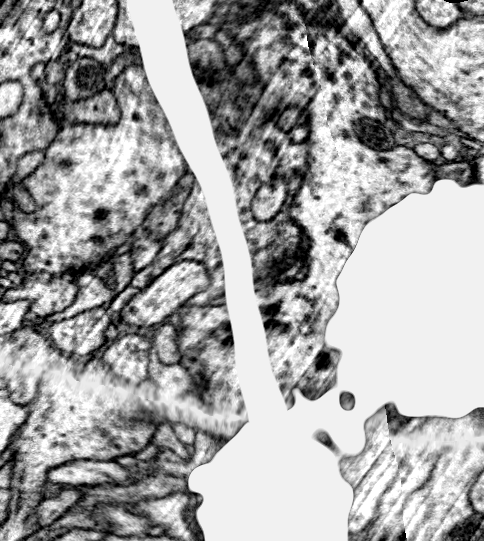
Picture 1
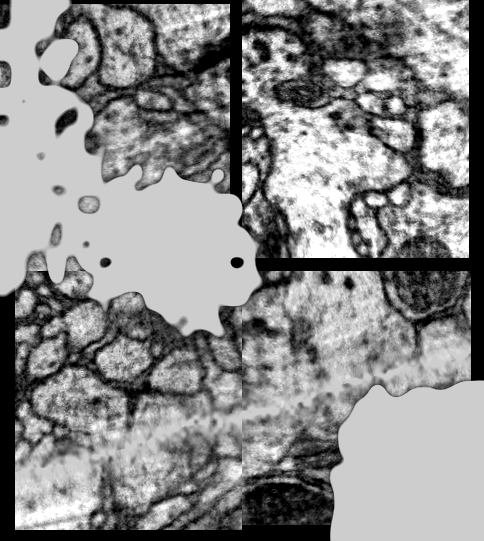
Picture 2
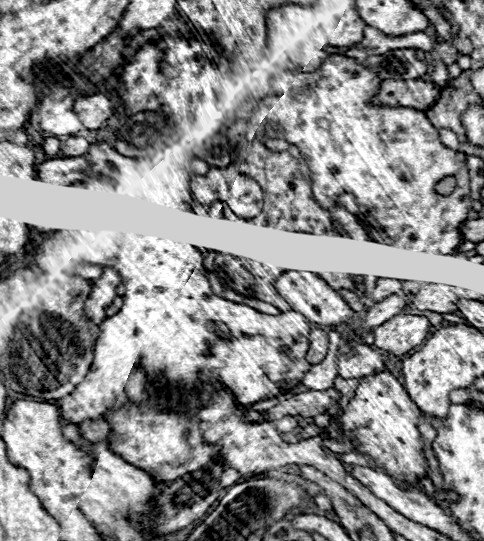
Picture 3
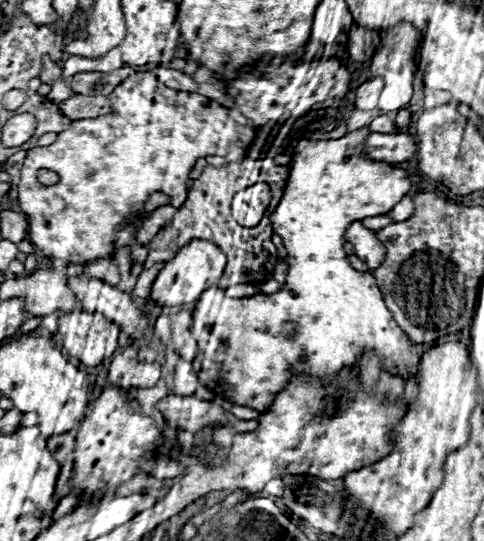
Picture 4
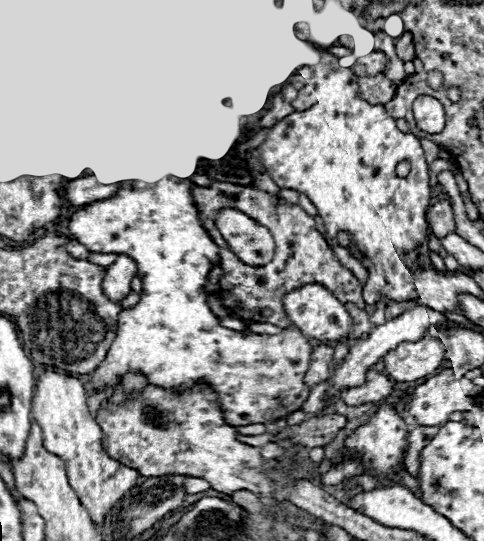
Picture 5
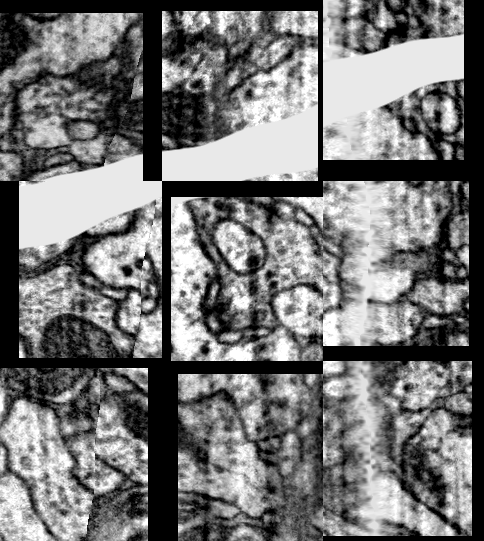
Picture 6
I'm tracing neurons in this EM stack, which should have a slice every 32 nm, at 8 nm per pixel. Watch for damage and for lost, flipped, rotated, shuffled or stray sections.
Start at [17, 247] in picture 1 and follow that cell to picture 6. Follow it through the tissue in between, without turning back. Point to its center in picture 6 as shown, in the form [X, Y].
[462, 229]

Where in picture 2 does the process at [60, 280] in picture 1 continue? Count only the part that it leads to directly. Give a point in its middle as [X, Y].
[85, 322]

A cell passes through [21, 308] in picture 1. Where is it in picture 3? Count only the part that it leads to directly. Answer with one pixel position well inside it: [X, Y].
[479, 315]

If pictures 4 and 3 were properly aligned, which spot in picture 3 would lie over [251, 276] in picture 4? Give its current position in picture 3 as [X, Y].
[247, 291]

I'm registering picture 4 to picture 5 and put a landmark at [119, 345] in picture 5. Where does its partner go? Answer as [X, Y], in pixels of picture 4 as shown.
[380, 310]

